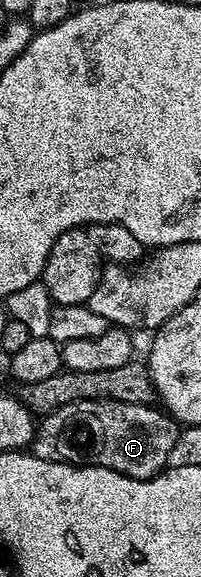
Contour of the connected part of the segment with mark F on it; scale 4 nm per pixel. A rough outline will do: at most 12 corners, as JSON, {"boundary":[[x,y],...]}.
{"boundary":[[75,401],[36,424],[31,454],[152,479],[179,434],[164,410]]}

